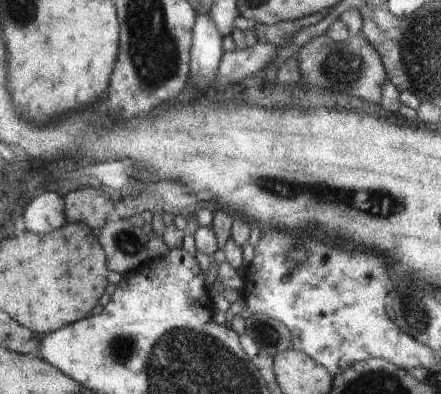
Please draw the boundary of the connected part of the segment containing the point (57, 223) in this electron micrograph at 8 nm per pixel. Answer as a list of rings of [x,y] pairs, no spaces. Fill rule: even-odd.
[[[44,191],[26,208],[24,212],[26,229],[38,234],[50,234],[63,227],[65,219],[65,199],[53,191]]]

